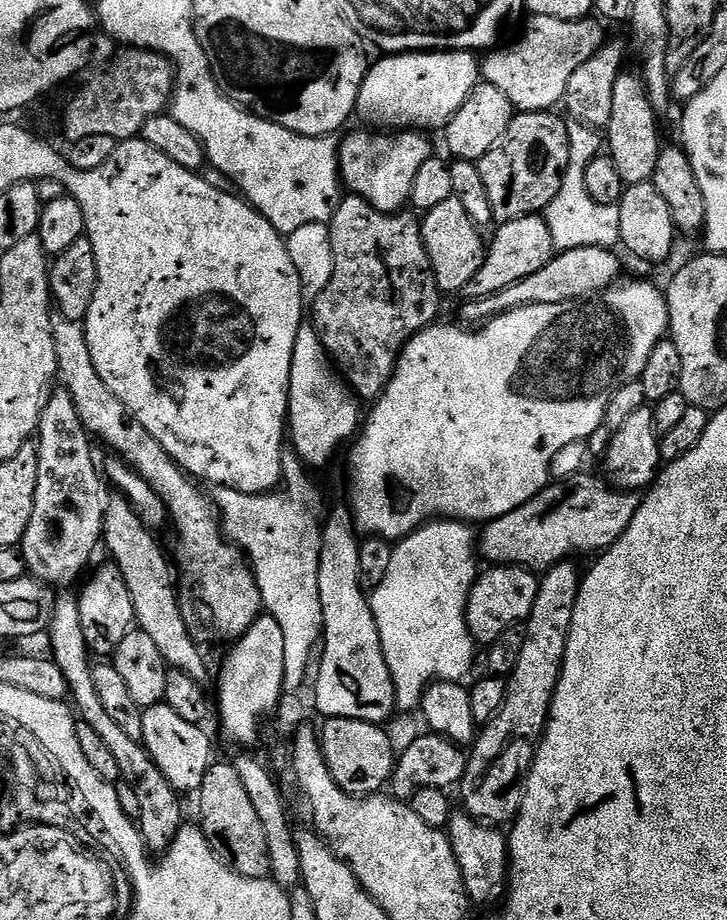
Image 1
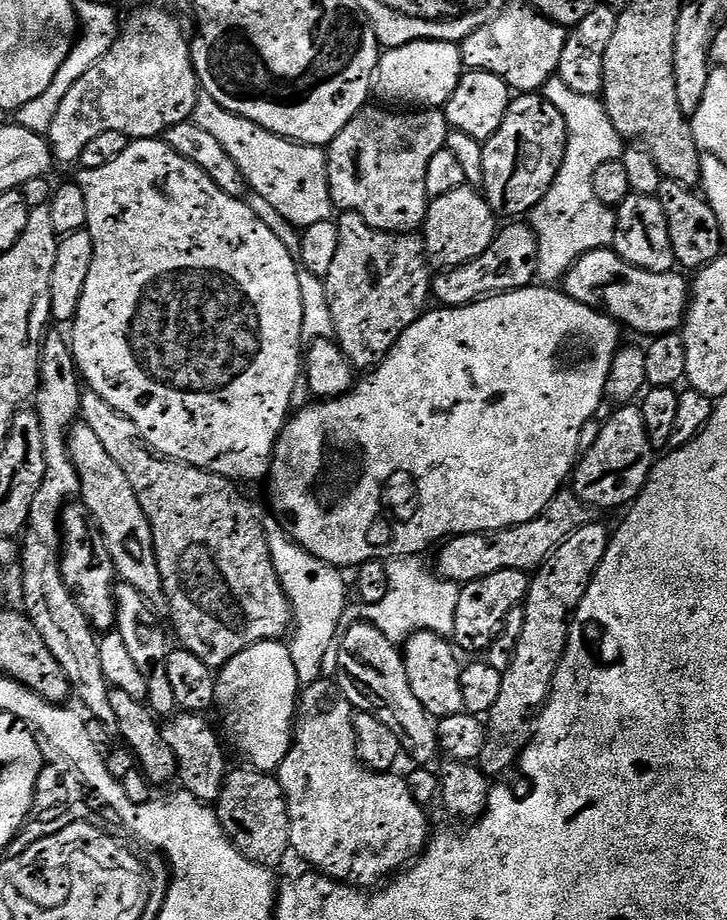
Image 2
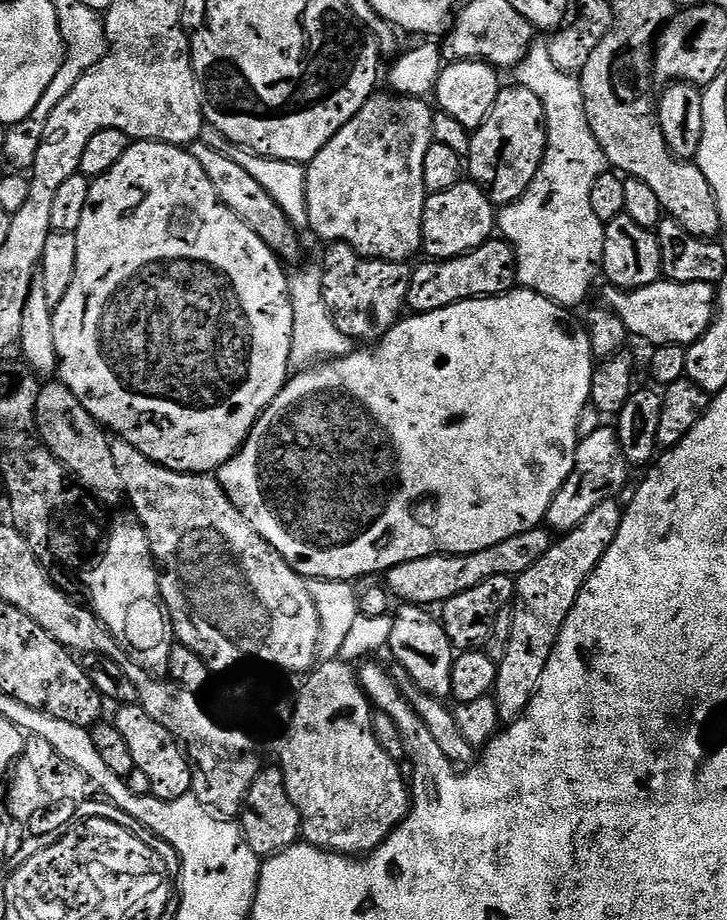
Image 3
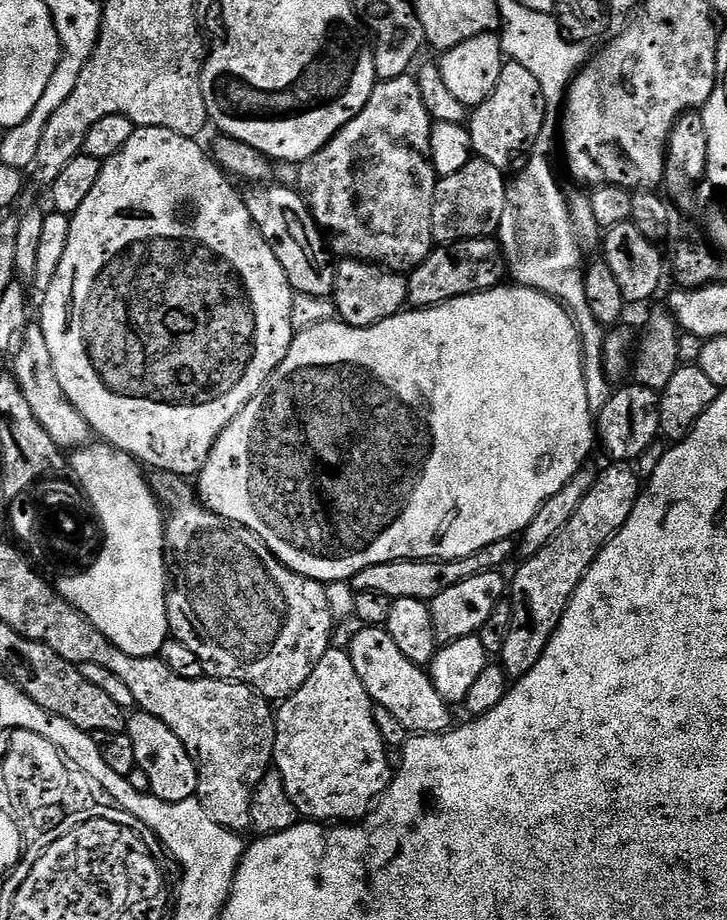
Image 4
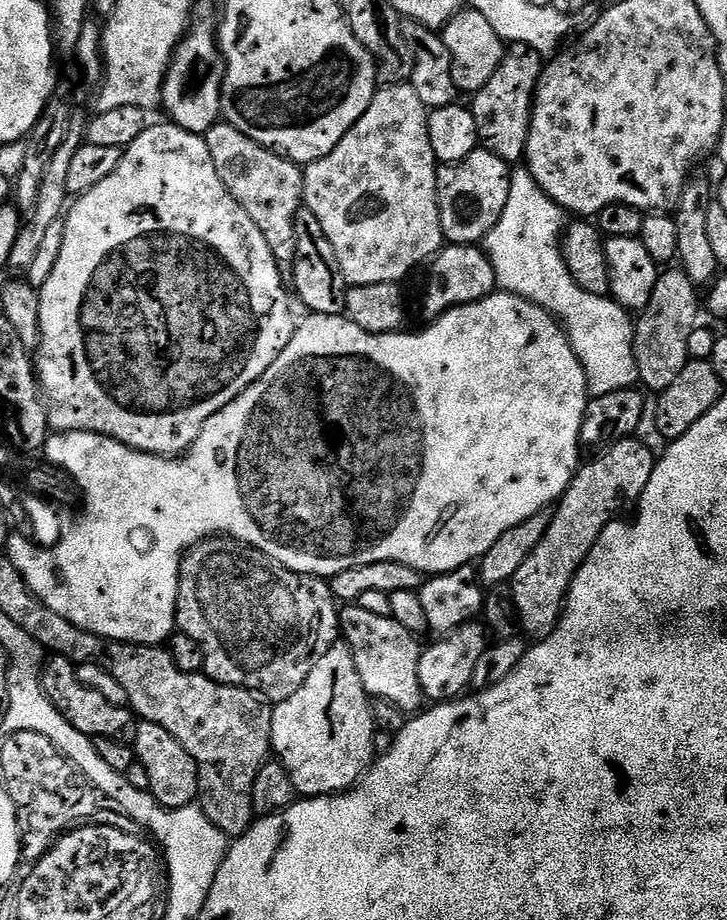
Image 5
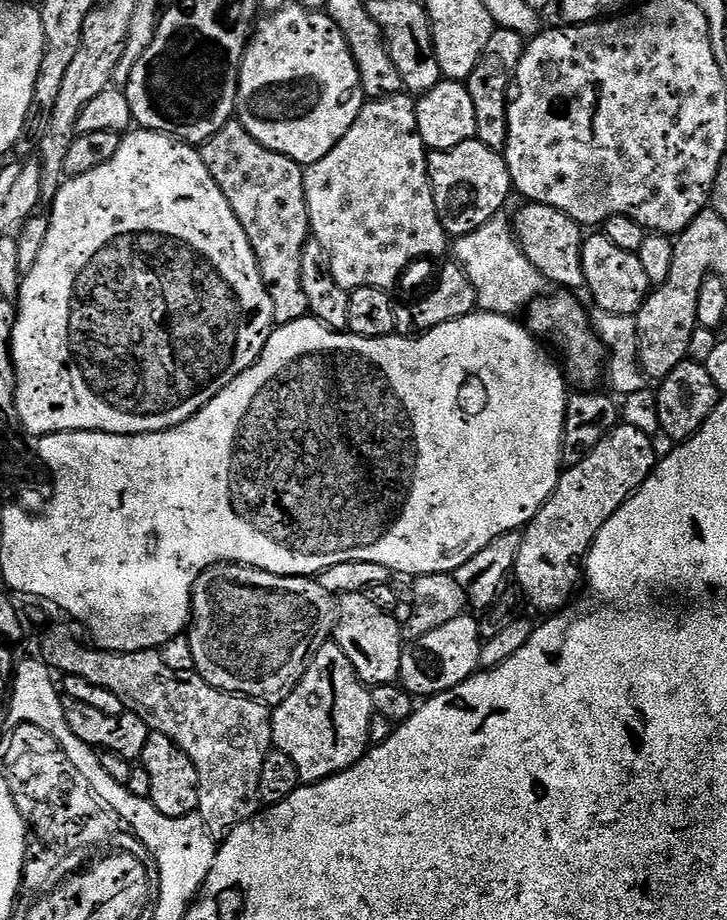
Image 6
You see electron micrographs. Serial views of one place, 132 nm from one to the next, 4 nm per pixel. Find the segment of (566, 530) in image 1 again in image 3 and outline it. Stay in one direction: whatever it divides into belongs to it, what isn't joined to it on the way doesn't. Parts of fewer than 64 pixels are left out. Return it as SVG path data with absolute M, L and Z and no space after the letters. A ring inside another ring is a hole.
M547 527L531 528L528 532L514 534L514 538L506 538L506 542L498 542L498 546L486 546L486 550L478 550L470 554L449 556L437 554L426 558L414 558L410 562L402 562L389 568L386 573L386 588L398 601L417 606L443 605L445 600L454 598L454 594L462 594L466 590L474 590L478 582L486 582L486 578L495 576L521 576L546 550L550 550L554 536Z

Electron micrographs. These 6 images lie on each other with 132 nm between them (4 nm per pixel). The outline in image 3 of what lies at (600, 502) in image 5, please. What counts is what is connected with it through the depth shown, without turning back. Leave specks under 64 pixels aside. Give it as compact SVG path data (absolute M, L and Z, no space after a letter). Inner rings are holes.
M610 498L606 502L602 502L602 506L596 507L587 516L586 522L582 522L580 527L572 532L563 533L553 543L552 548L546 550L546 554L542 554L542 558L538 558L538 562L534 562L534 566L530 566L530 570L526 570L521 576L515 577L516 594L514 607L512 608L514 630L510 630L510 646L506 646L506 658L502 658L502 662L496 665L494 699L498 706L501 721L517 720L528 709L528 704L532 701L532 695L535 694L538 682L542 678L542 670L546 670L546 666L550 662L550 654L558 642L562 626L566 622L578 594L584 588L590 574L598 566L600 559L606 554L606 550L610 550L614 538L618 538L618 530L624 521L624 508L622 504L619 504L620 502L616 498Z

